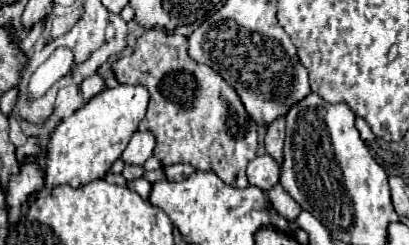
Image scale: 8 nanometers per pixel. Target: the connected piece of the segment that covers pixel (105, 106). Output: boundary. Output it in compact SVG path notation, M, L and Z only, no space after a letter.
M116 86L96 94L86 106L60 120L48 140L44 158L44 192L64 184L78 188L96 178L104 178L110 166L120 158L132 134L138 130L138 124L146 114L148 98L150 96L144 86Z

